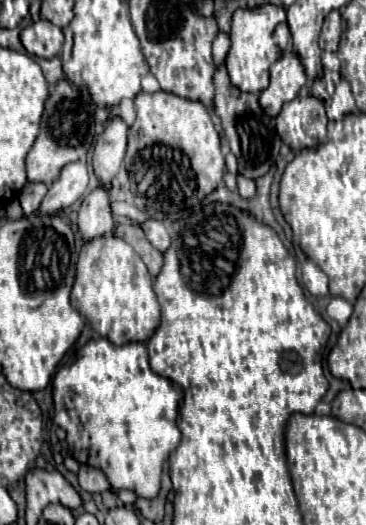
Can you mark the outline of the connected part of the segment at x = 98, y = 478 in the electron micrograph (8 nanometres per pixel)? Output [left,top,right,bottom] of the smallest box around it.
[78,466,110,492]

